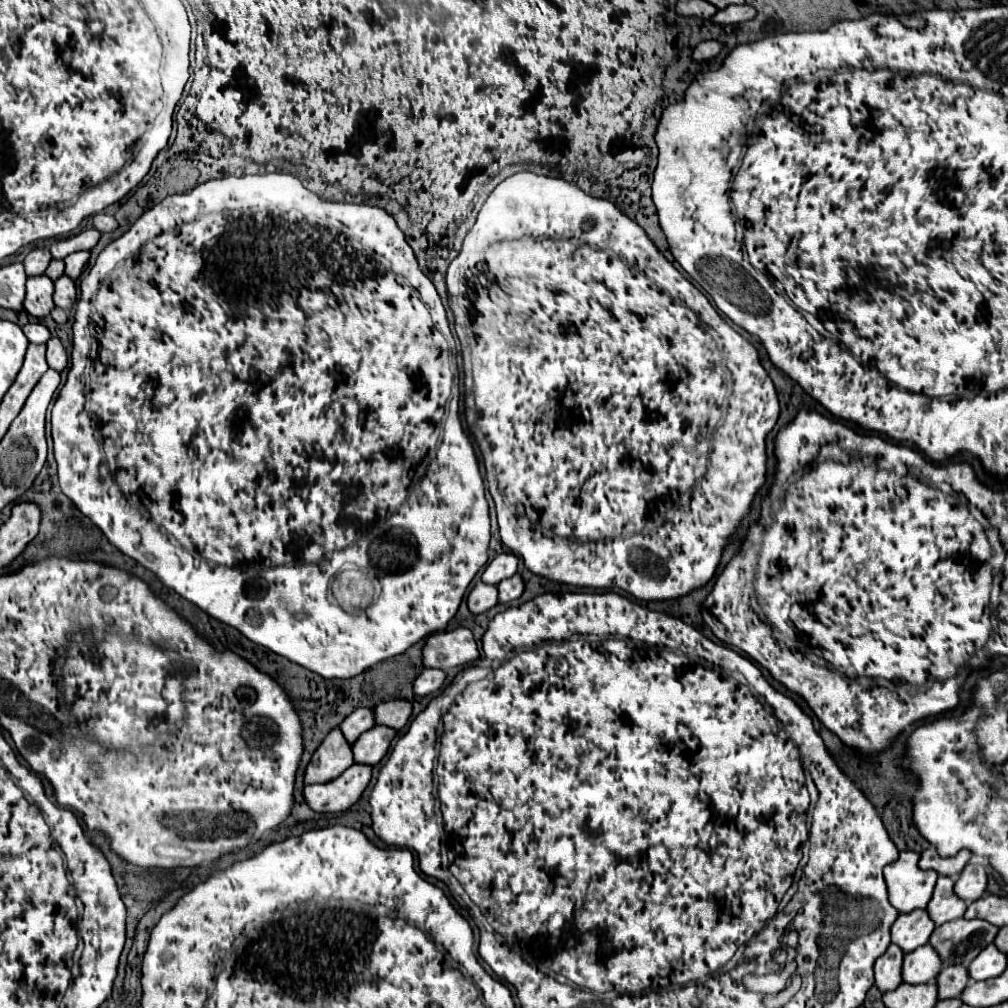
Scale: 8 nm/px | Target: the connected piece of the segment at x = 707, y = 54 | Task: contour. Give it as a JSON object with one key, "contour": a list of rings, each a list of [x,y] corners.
{"contour":[[[703,41],[693,49],[693,61],[707,61],[713,59],[719,51],[721,51],[721,43],[719,41]]]}

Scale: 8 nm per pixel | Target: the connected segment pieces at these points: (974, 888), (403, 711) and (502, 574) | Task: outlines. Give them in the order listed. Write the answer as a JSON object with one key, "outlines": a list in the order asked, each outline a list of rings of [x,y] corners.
{"outlines":[[[[969,863],[963,869],[963,873],[957,877],[953,889],[959,899],[963,899],[965,903],[973,903],[985,893],[985,887],[987,887],[987,875],[983,865]]],[[[391,699],[383,701],[375,707],[375,725],[387,725],[391,729],[401,729],[409,715],[411,715],[411,703],[405,699]]],[[[501,553],[485,567],[485,571],[481,575],[481,581],[487,583],[487,585],[497,585],[499,581],[515,575],[517,565],[519,565],[519,561],[513,553]]]]}

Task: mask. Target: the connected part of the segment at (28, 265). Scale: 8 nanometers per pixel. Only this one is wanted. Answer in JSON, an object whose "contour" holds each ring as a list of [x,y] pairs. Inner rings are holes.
{"contour":[[[33,249],[33,251],[25,257],[25,261],[23,261],[25,273],[27,273],[29,277],[31,277],[31,275],[43,275],[45,269],[47,269],[47,265],[49,265],[49,261],[51,261],[49,249]]]}

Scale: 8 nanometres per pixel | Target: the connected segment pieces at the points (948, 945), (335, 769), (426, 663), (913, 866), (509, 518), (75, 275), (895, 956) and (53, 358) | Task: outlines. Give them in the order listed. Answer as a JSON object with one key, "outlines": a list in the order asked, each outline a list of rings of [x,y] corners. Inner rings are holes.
{"outlines":[[[[955,919],[935,927],[929,945],[937,951],[943,965],[969,965],[987,945],[993,943],[997,927],[981,919]]],[[[333,729],[319,749],[313,753],[307,769],[305,769],[305,785],[313,783],[327,783],[335,777],[339,777],[347,767],[353,765],[353,753],[351,745],[345,741],[343,733],[339,729]]],[[[465,627],[443,631],[427,637],[423,645],[423,667],[449,671],[453,667],[467,665],[479,659],[473,633]]],[[[901,851],[899,859],[887,865],[885,883],[889,889],[889,901],[899,913],[911,913],[925,909],[931,899],[937,873],[923,871],[917,865],[919,855],[913,851]]],[[[521,171],[515,173],[511,177],[507,177],[503,183],[499,183],[495,187],[495,191],[487,197],[485,207],[479,211],[475,225],[471,227],[471,231],[465,235],[465,241],[461,245],[459,255],[451,261],[451,265],[447,267],[447,275],[445,275],[445,283],[447,283],[447,297],[449,297],[449,309],[453,311],[453,327],[455,327],[455,337],[461,343],[461,351],[463,355],[467,355],[467,349],[471,349],[471,379],[473,379],[473,389],[471,389],[471,397],[473,401],[467,403],[467,409],[473,409],[467,415],[467,421],[471,423],[469,427],[477,429],[477,447],[483,455],[483,463],[485,463],[485,475],[487,475],[487,485],[489,485],[489,493],[495,501],[495,509],[497,509],[497,519],[499,519],[499,527],[501,527],[501,541],[503,545],[507,545],[513,553],[517,553],[517,557],[521,555],[523,565],[545,579],[551,581],[559,581],[559,583],[567,583],[567,585],[577,585],[577,587],[593,587],[593,589],[609,589],[609,591],[627,591],[633,597],[641,599],[641,601],[665,601],[665,599],[677,599],[683,597],[687,593],[691,593],[693,589],[705,587],[711,577],[717,571],[717,565],[721,561],[721,553],[729,541],[729,537],[737,537],[737,529],[743,521],[747,521],[747,517],[751,515],[751,503],[755,493],[765,485],[765,475],[767,475],[767,451],[765,451],[765,439],[771,433],[771,429],[775,427],[777,419],[779,419],[779,399],[777,399],[777,391],[773,387],[773,381],[769,379],[767,371],[761,367],[759,363],[759,355],[757,349],[745,339],[741,337],[721,315],[719,311],[709,303],[709,299],[691,283],[687,281],[663,255],[661,251],[655,247],[655,243],[647,237],[647,233],[633,221],[629,219],[625,213],[621,213],[611,201],[607,199],[599,199],[599,197],[591,197],[587,193],[583,193],[577,185],[567,183],[565,179],[557,179],[557,177],[545,177],[545,175],[535,175],[531,171]]],[[[77,251],[77,253],[71,253],[67,259],[65,259],[65,275],[71,277],[73,281],[77,281],[85,267],[87,267],[87,261],[89,261],[89,251]]],[[[889,945],[887,951],[875,961],[875,965],[873,965],[875,987],[879,987],[881,993],[887,993],[901,985],[901,981],[903,981],[901,965],[903,965],[903,951],[897,945]]],[[[51,337],[47,341],[47,365],[49,369],[55,369],[59,373],[67,367],[67,353],[57,337]]]]}

